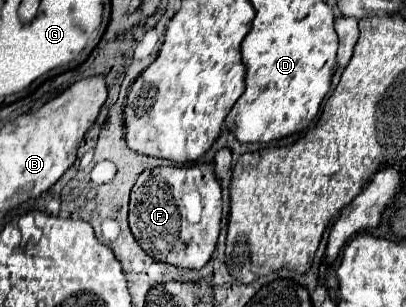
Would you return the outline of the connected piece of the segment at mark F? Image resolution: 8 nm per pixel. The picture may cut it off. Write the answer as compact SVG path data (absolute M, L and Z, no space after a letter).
M195 164L195 166L157 166L145 170L131 190L129 204L129 226L141 248L155 260L169 262L181 268L201 268L211 260L215 244L219 238L221 224L221 184L215 176L215 164Z

